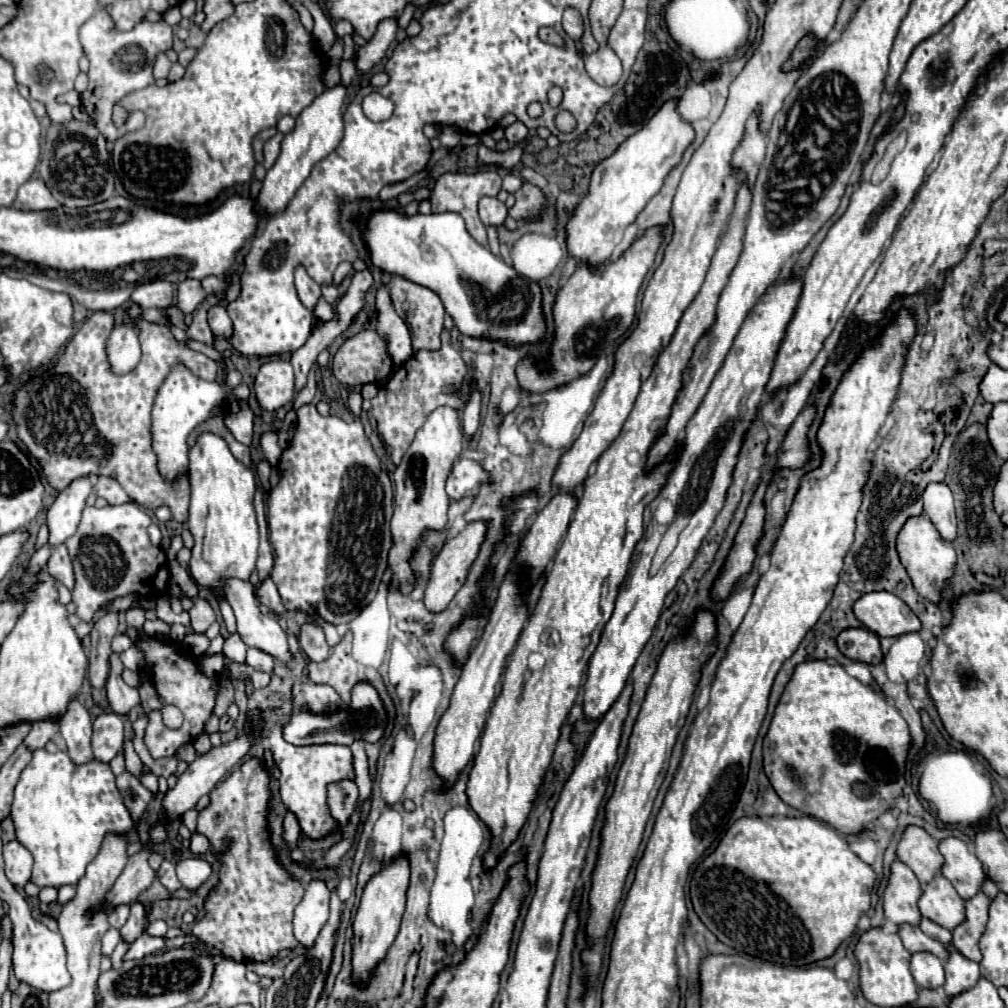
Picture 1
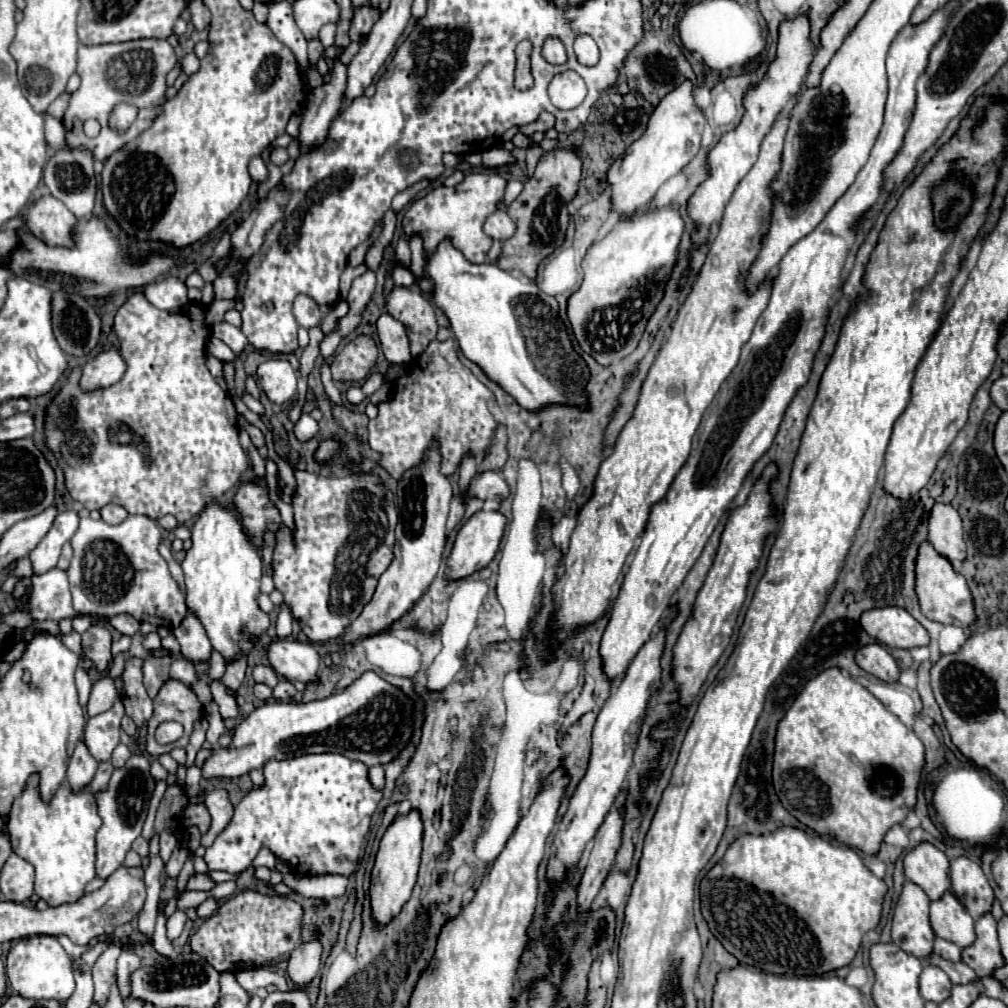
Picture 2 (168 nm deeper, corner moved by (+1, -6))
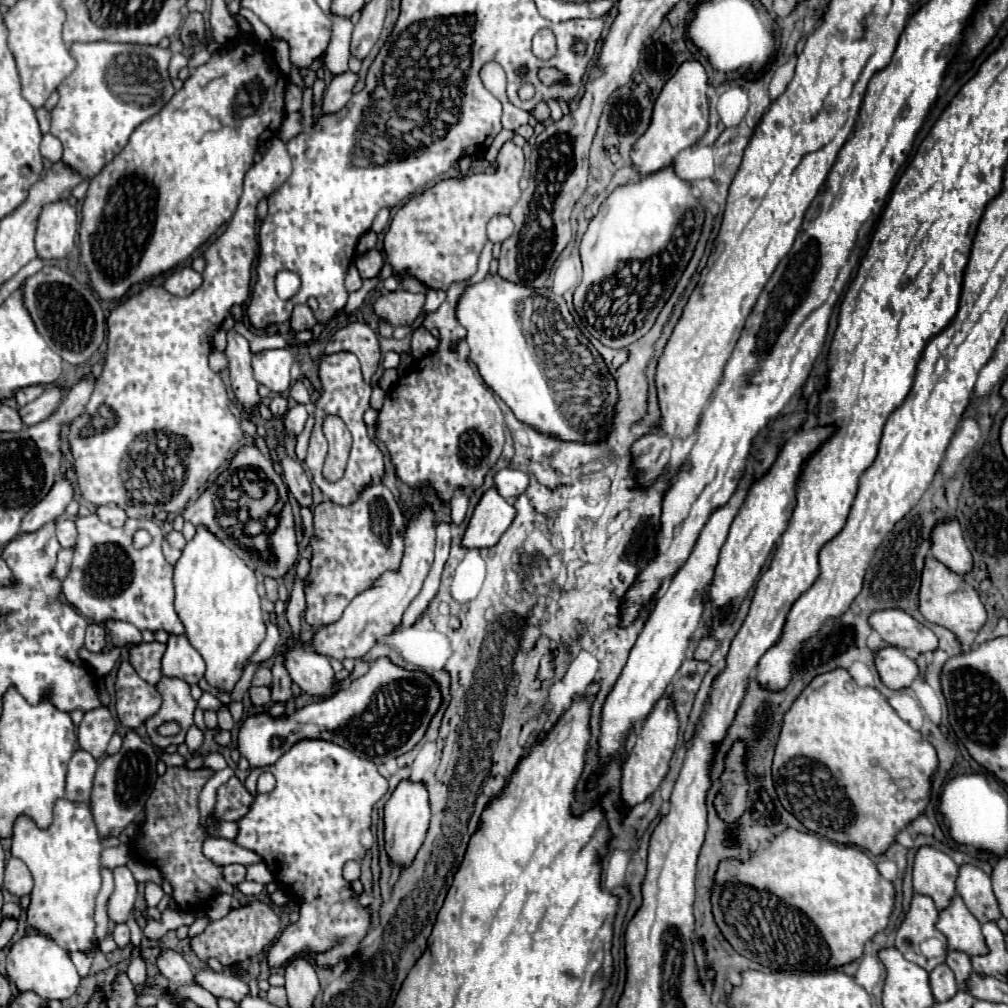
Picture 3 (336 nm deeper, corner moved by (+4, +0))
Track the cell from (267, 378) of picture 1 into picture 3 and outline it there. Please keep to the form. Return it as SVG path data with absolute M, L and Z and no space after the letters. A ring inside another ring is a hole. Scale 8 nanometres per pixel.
M265 349L253 355L255 381L269 387L273 393L283 393L291 385L289 369L293 353L289 349Z

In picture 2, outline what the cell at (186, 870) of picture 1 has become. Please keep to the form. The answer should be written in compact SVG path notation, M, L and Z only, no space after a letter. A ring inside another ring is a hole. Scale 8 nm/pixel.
M322 753L322 755L302 755L294 759L270 759L264 765L266 783L260 789L250 791L240 805L234 809L232 821L226 829L216 837L214 845L206 849L204 861L210 871L228 871L240 873L244 871L252 859L258 855L260 847L266 845L276 857L288 861L292 873L296 875L352 875L356 869L356 861L360 857L364 835L370 829L372 813L376 811L382 791L374 791L368 781L368 767L364 763L346 759L338 753Z

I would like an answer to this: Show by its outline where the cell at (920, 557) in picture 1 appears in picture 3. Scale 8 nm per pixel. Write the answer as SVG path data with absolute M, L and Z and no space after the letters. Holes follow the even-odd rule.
M927 557L927 565L923 569L921 591L919 591L919 611L927 621L949 629L959 639L959 643L965 647L975 641L977 631L987 621L987 611L977 591L971 585L967 585L963 577L951 573L943 563L939 563L933 557Z

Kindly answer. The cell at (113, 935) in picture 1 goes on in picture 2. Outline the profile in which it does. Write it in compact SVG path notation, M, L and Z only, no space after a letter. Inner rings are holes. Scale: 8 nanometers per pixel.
M108 945L108 949L92 965L92 977L94 977L94 987L96 987L94 1001L100 1005L104 1005L108 999L110 983L114 981L114 973L116 973L118 955L120 955L120 947Z

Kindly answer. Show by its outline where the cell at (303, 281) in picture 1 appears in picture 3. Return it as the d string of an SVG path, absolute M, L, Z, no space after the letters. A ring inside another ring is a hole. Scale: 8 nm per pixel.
M297 305L297 307L293 309L291 329L293 329L295 333L305 331L305 329L311 329L315 323L317 323L317 319L313 317L313 311L311 311L307 305Z

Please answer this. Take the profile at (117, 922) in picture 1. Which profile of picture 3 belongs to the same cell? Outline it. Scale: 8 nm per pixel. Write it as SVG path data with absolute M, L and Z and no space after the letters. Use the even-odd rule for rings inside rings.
M119 923L113 931L113 939L115 939L117 947L121 947L121 949L127 947L129 945L129 927L125 923Z

